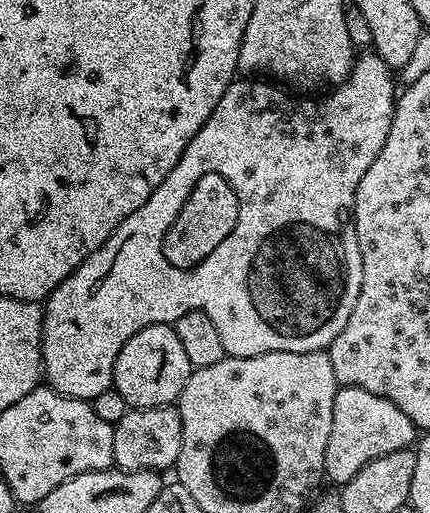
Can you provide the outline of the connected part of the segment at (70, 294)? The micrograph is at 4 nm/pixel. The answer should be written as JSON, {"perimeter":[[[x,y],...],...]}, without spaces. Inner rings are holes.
{"perimeter":[[[366,50],[355,59],[350,77],[343,84],[337,85],[331,91],[334,93],[324,97],[323,100],[297,100],[296,97],[281,92],[281,90],[286,90],[262,78],[235,79],[234,83],[228,86],[228,90],[224,90],[224,98],[220,98],[220,102],[216,102],[216,110],[212,110],[208,122],[204,122],[204,126],[200,126],[196,138],[192,138],[192,142],[188,142],[184,154],[180,154],[176,166],[172,166],[172,171],[168,173],[168,178],[164,178],[164,182],[160,182],[160,186],[156,186],[156,190],[152,190],[148,202],[144,202],[144,206],[140,206],[140,210],[128,214],[128,218],[124,218],[124,222],[120,222],[117,230],[72,275],[64,278],[64,282],[60,282],[60,286],[56,286],[53,292],[46,297],[42,310],[42,371],[45,383],[49,387],[55,388],[61,396],[71,396],[77,400],[92,402],[100,394],[104,394],[104,390],[112,387],[116,358],[120,354],[124,342],[128,342],[128,338],[132,338],[132,334],[144,330],[144,326],[153,324],[173,326],[176,321],[184,318],[184,314],[189,312],[203,312],[208,314],[208,318],[212,318],[217,332],[220,333],[220,342],[224,342],[224,350],[231,356],[255,356],[269,352],[320,352],[329,349],[336,334],[340,334],[340,330],[344,330],[349,316],[352,315],[352,310],[356,306],[356,298],[360,298],[362,259],[354,229],[354,199],[356,198],[356,186],[360,186],[360,178],[364,178],[368,166],[372,166],[372,162],[376,162],[376,154],[380,154],[380,150],[388,138],[388,130],[392,126],[396,88],[394,92],[394,80],[390,76],[393,76],[392,69],[380,59],[377,52]],[[204,174],[220,174],[220,178],[227,180],[232,186],[232,190],[236,190],[238,199],[236,226],[232,226],[232,234],[228,234],[228,238],[224,238],[224,242],[220,242],[220,246],[216,246],[216,250],[212,250],[212,254],[208,254],[208,258],[201,260],[196,267],[177,268],[172,266],[172,262],[168,262],[168,258],[164,258],[162,243],[172,222],[176,222],[184,202],[188,202],[188,194],[192,194],[192,186],[196,186],[196,182],[200,182],[200,178],[204,178]]]}

